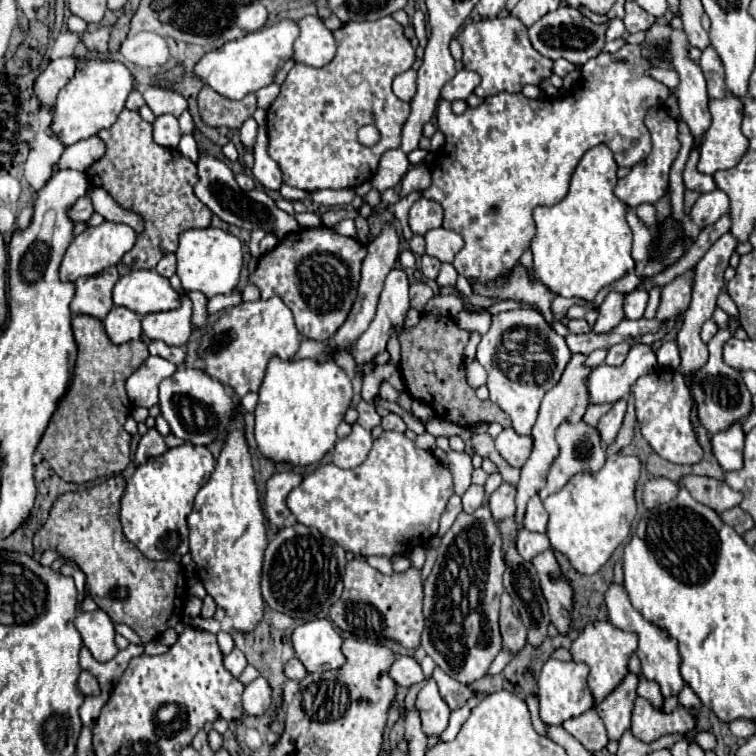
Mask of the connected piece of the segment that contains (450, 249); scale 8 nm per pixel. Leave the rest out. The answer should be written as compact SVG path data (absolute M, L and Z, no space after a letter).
M446 228L428 230L424 238L426 238L426 254L438 258L440 262L452 262L456 252L460 252L464 246L462 236Z

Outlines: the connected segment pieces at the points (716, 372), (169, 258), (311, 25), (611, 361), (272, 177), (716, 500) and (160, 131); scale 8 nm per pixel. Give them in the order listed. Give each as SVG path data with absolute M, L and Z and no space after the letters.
M730 320L730 330L718 330L718 334L708 342L708 350L710 350L708 364L698 372L694 372L696 376L692 374L692 396L698 406L698 418L710 434L724 432L732 424L742 422L752 412L752 394L744 386L740 372L722 360L724 342L732 336L732 330L736 330L738 326L740 324L736 320Z
M166 254L166 256L158 262L156 272L158 272L160 276L164 276L164 278L170 278L172 274L176 274L176 256L174 256L174 254Z
M306 16L298 22L300 36L294 42L294 60L308 66L324 66L336 54L334 34L324 26L322 18Z
M620 342L620 344L614 344L608 348L608 354L606 354L606 364L608 366L620 366L624 360L626 360L626 354L630 350L630 342Z
M266 126L258 128L256 142L254 142L254 178L266 188L266 190L280 190L282 186L282 172L278 164L268 156L268 134Z
M684 476L682 486L690 490L692 498L716 512L724 512L742 502L742 494L734 492L726 482L706 476Z
M158 116L152 124L154 128L154 142L166 148L176 148L180 142L180 128L174 116Z

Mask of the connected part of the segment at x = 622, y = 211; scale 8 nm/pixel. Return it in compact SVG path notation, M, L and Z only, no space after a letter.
M608 146L590 148L576 166L568 194L554 206L534 210L536 238L530 246L534 254L536 278L564 298L592 302L596 294L634 270L630 256L632 230L626 222L626 206L612 194L618 182L616 162Z

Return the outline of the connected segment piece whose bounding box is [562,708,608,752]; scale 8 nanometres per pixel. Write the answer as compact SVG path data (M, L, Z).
M594 708L586 710L584 714L580 714L576 718L566 720L562 726L566 732L570 732L590 752L604 750L608 744L604 722L600 720L600 716Z

